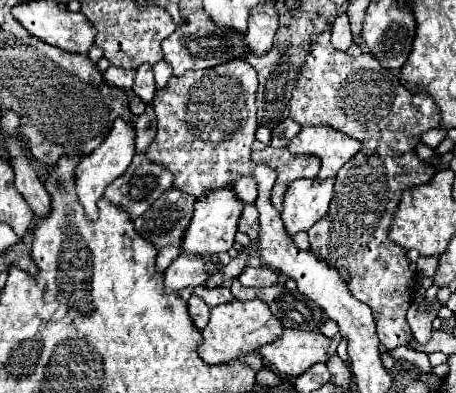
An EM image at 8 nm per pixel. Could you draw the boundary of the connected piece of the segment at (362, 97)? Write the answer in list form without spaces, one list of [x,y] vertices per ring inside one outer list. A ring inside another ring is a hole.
[[[329,30],[311,42],[289,106],[291,118],[301,126],[325,124],[363,142],[361,152],[337,174],[329,212],[307,234],[317,254],[351,272],[349,292],[371,306],[381,344],[387,350],[403,346],[413,338],[405,314],[411,306],[417,274],[409,268],[405,248],[393,244],[387,232],[403,190],[427,184],[435,174],[417,158],[415,150],[423,132],[439,128],[439,108],[427,92],[407,90],[397,72],[383,68],[371,54],[349,56],[335,50],[329,42]]]

